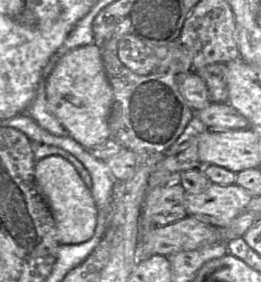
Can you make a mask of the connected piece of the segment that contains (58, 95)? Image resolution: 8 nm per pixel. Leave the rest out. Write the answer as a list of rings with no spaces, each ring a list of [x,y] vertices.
[[[96,44],[77,47],[58,58],[45,83],[45,93],[51,111],[69,132],[69,136],[83,148],[90,149],[110,139],[109,118],[114,94],[104,69],[100,49]]]

